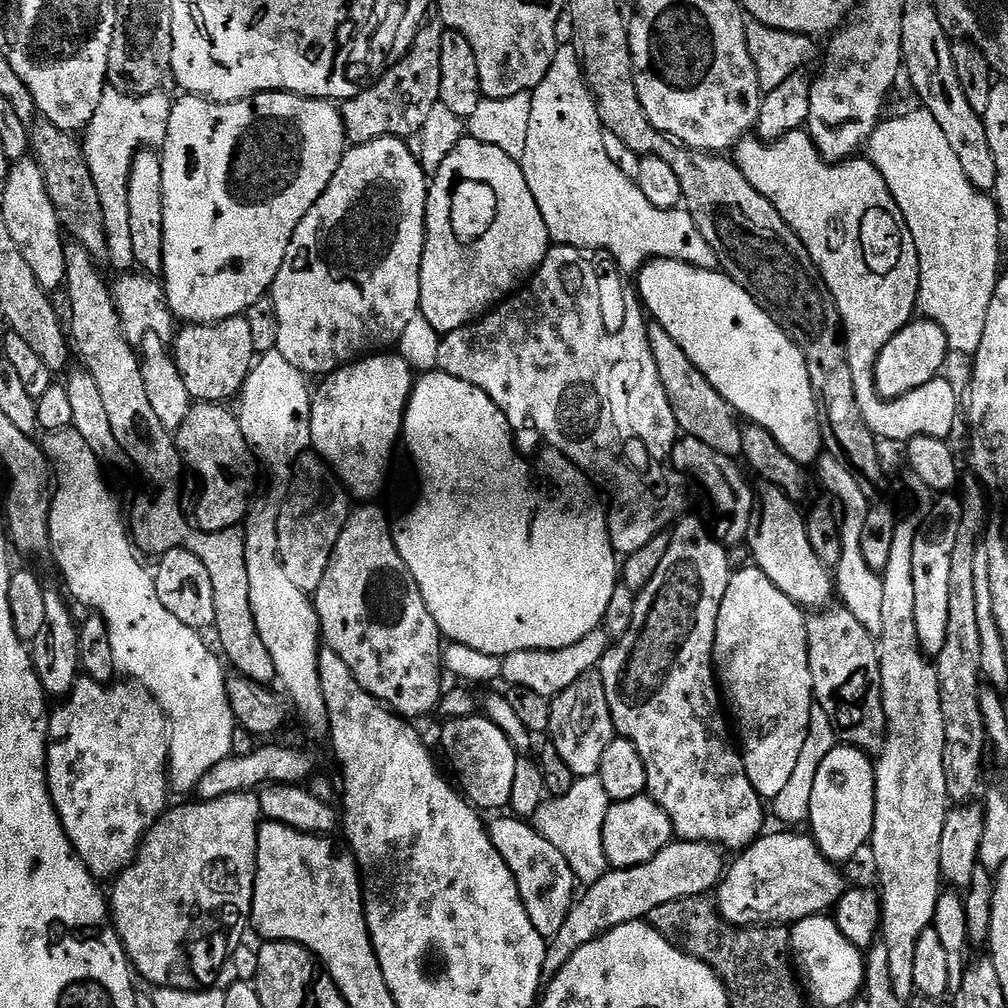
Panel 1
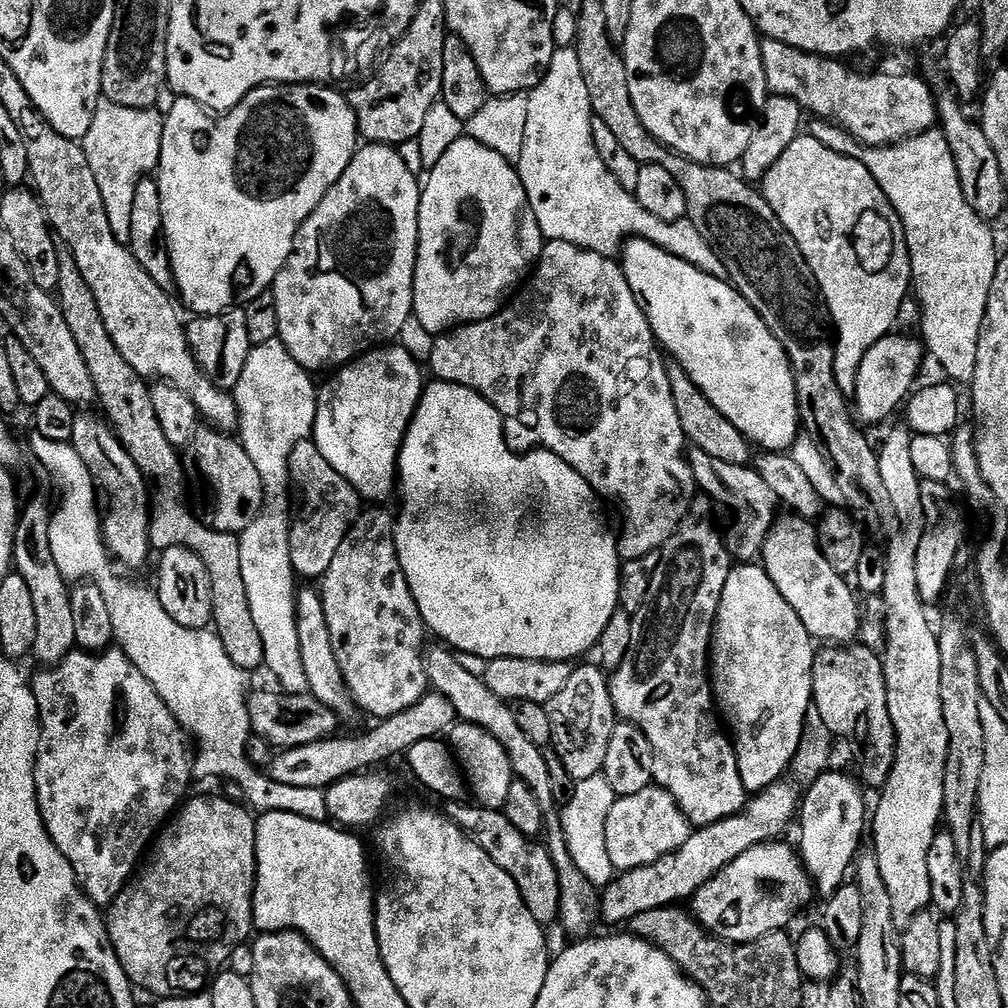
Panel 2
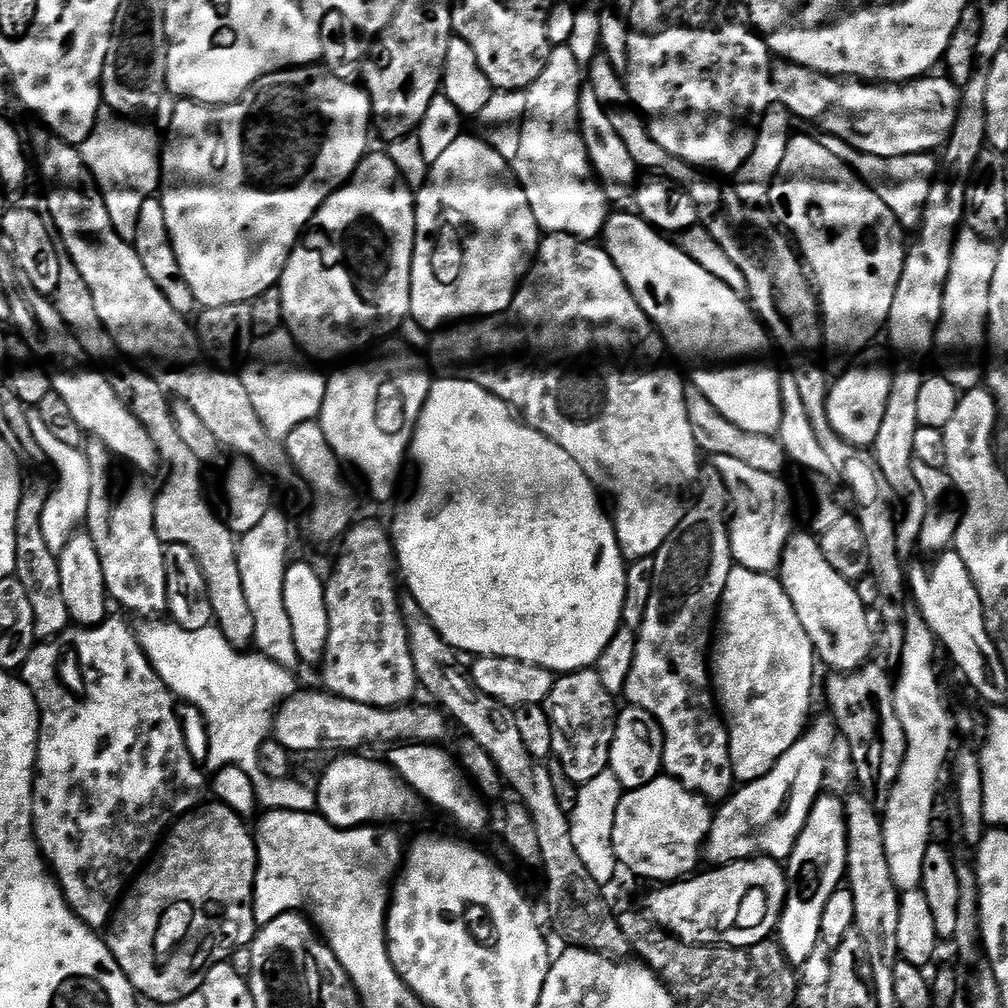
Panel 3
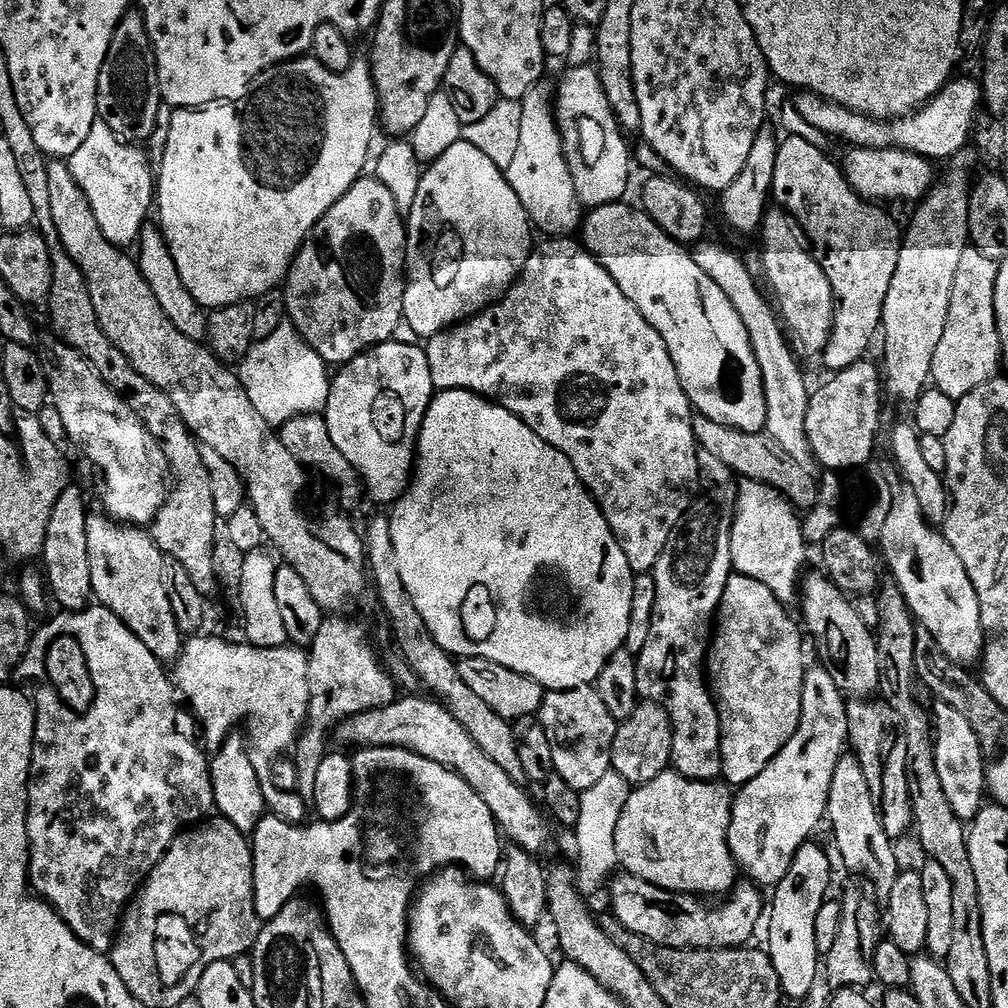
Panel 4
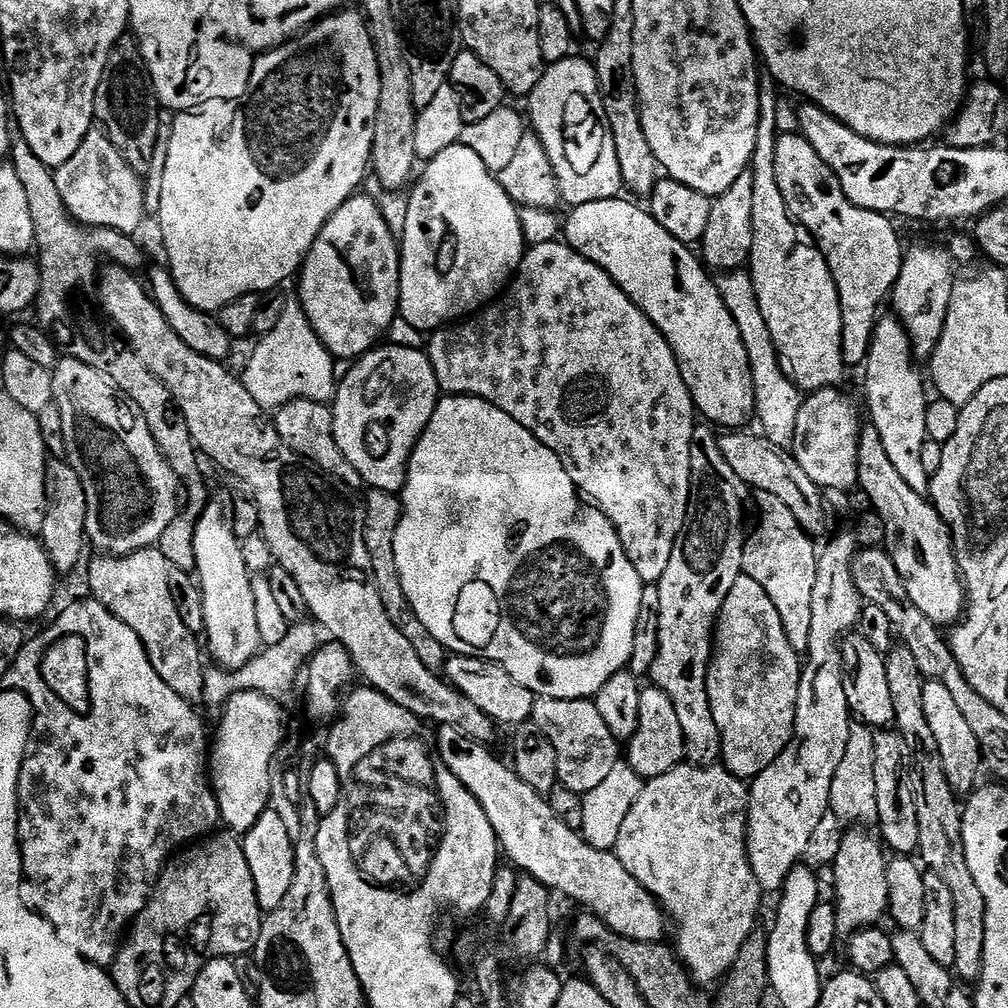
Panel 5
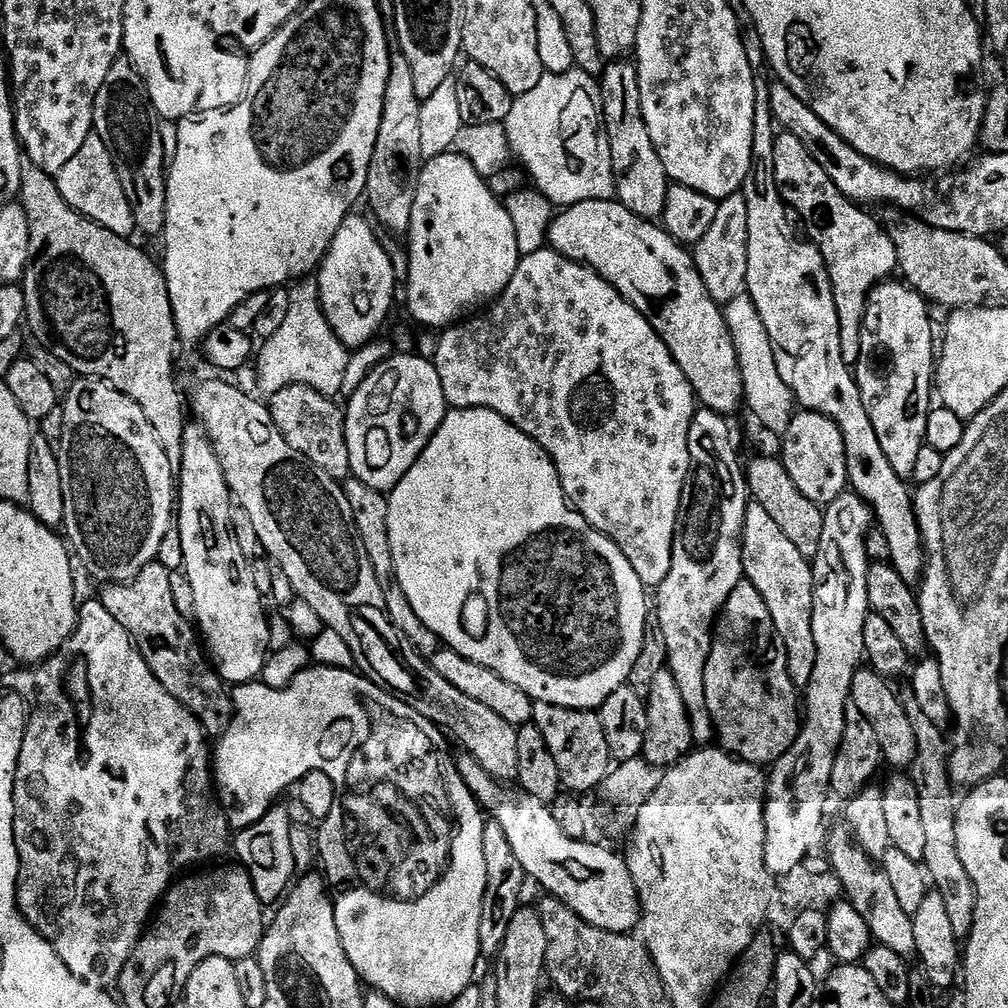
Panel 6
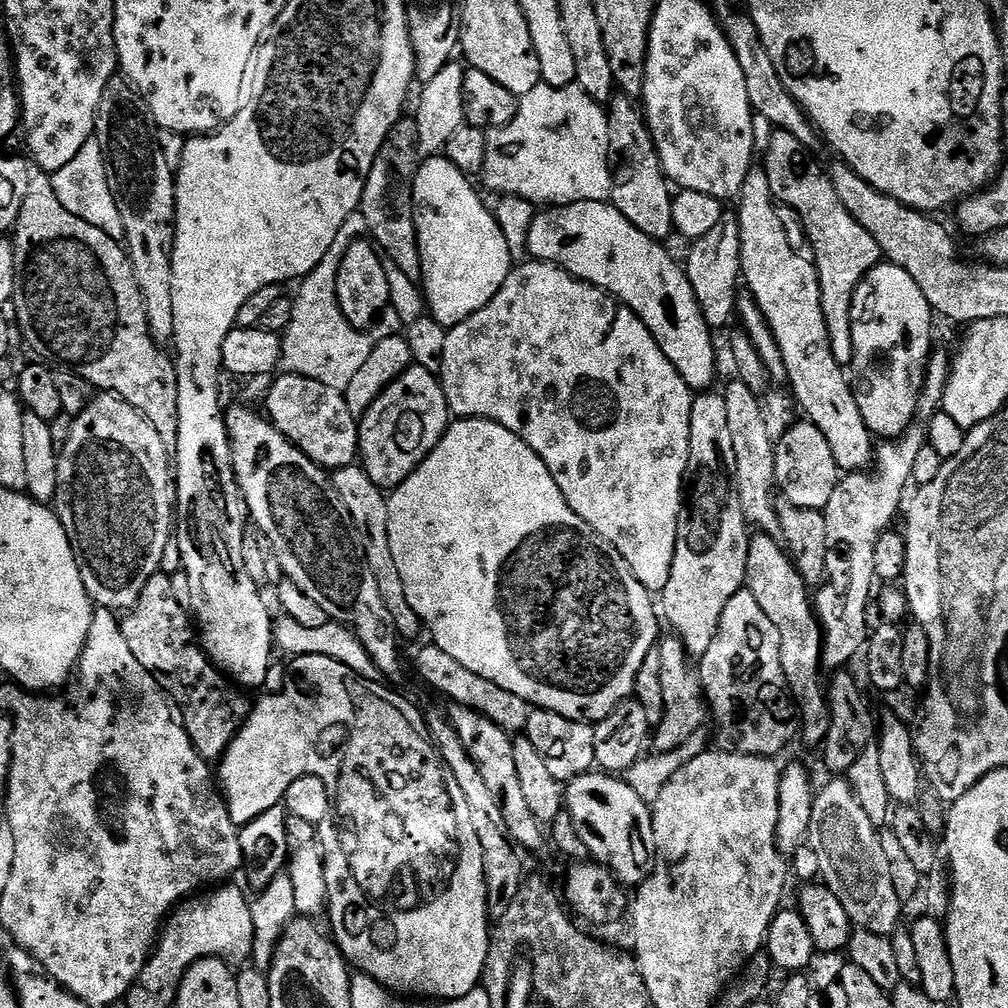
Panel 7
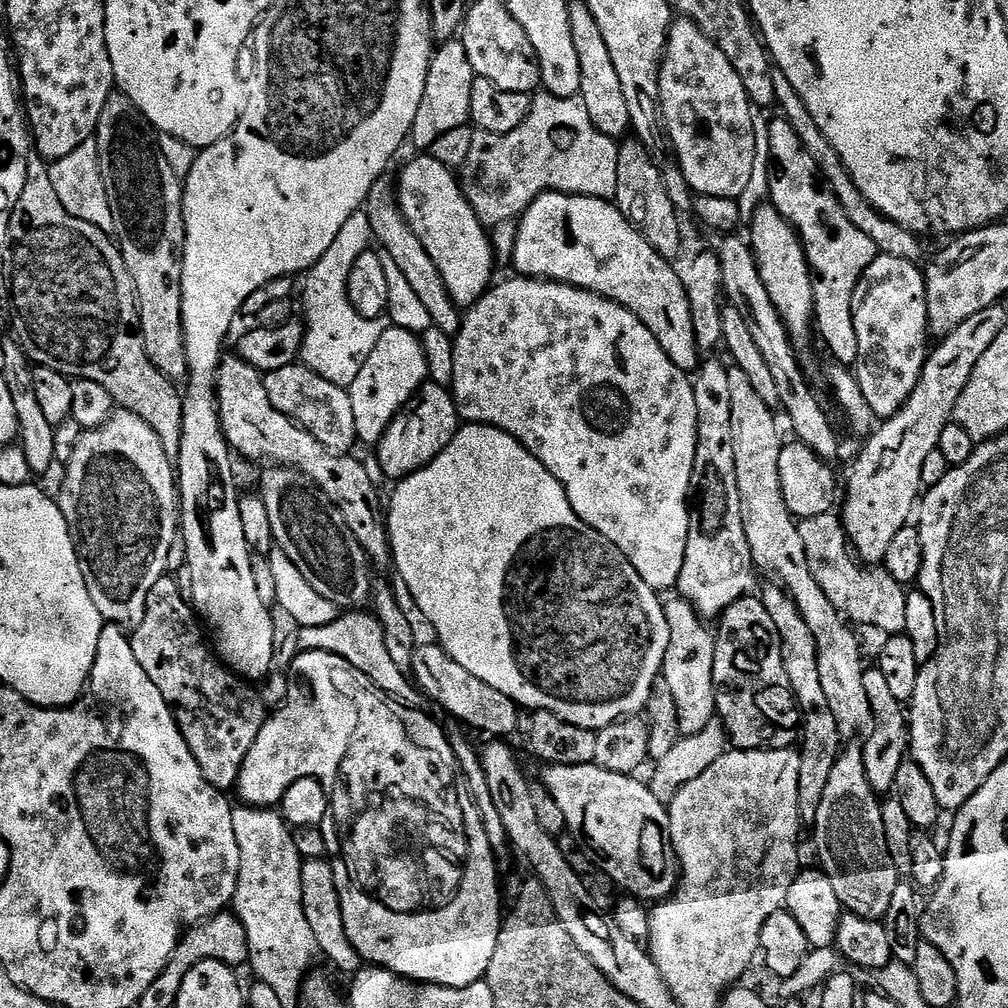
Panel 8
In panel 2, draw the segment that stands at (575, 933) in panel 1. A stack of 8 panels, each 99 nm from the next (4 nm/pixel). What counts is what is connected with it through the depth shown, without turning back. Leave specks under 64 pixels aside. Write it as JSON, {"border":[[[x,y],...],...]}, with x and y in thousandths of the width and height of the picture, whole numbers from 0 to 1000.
{"border":[[[783,776],[766,778],[760,784],[749,787],[738,799],[738,803],[716,815],[708,815],[699,821],[691,821],[674,843],[658,849],[653,856],[640,861],[630,861],[616,865],[595,891],[594,908],[603,917],[625,915],[632,907],[641,907],[641,903],[662,901],[686,894],[690,885],[704,871],[711,869],[728,851],[740,847],[753,837],[770,835],[782,821],[782,816],[789,814],[796,797],[795,783],[790,783]]]}

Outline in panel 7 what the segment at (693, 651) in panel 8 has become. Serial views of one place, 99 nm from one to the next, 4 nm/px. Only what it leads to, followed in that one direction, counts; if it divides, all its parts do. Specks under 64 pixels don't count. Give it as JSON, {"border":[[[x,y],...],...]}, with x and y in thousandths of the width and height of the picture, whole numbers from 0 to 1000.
{"border":[[[670,629],[660,630],[654,636],[656,647],[656,679],[659,711],[655,719],[649,722],[649,742],[651,746],[673,744],[682,734],[695,725],[700,714],[700,695],[698,685],[694,682],[694,672],[688,662],[688,652],[684,651],[679,638]]]}

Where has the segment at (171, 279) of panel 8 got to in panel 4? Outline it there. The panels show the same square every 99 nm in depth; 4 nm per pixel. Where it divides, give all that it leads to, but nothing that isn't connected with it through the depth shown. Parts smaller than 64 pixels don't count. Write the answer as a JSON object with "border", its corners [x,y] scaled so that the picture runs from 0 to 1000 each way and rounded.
{"border":[[[128,11],[111,39],[101,73],[97,77],[95,110],[98,118],[113,129],[113,133],[124,141],[147,139],[155,131],[155,122],[159,119],[161,96],[157,69],[155,68],[155,51],[143,25],[143,17],[138,11]]]}

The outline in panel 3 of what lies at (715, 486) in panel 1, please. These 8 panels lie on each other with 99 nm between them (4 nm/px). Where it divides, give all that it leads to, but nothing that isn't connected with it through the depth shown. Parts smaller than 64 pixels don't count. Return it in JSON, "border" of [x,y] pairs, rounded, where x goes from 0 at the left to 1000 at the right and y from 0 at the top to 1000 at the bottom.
{"border":[[[705,453],[704,459],[715,472],[716,482],[722,488],[724,515],[722,533],[727,557],[733,563],[748,567],[766,569],[774,563],[774,555],[780,546],[780,538],[788,531],[786,524],[786,488],[778,474],[756,470],[739,462],[729,454]]]}

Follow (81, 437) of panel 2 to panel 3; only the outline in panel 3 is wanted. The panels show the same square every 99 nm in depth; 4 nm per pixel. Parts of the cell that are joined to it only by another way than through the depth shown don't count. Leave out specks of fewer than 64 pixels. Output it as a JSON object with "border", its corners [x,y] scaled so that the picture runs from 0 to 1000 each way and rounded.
{"border":[[[91,438],[86,441],[85,451],[91,467],[85,527],[93,538],[93,546],[97,546],[97,558],[101,558],[107,590],[114,598],[116,595],[125,606],[143,611],[139,613],[158,612],[166,608],[167,586],[163,557],[165,542],[155,529],[153,488],[141,477],[135,476],[115,496],[111,489],[111,476],[107,473],[107,467],[113,459],[111,449],[105,441]]]}

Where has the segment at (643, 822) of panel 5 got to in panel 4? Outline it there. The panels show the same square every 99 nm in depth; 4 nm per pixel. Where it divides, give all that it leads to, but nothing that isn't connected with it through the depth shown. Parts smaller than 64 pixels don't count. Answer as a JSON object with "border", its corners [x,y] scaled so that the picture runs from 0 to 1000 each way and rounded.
{"border":[[[670,764],[657,767],[644,778],[634,779],[624,789],[617,812],[613,813],[611,842],[614,860],[622,868],[637,871],[662,885],[691,891],[714,891],[725,886],[732,876],[732,858],[722,838],[727,797],[728,786],[721,777],[686,774]]]}

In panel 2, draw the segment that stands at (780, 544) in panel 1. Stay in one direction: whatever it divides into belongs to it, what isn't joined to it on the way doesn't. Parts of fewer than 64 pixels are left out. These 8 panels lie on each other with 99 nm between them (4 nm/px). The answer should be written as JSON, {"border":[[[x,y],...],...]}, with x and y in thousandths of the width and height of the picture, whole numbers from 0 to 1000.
{"border":[[[778,510],[771,514],[758,539],[756,562],[764,577],[772,581],[772,589],[776,589],[776,593],[784,597],[788,609],[796,613],[796,621],[800,621],[807,636],[837,641],[852,632],[849,631],[853,627],[850,588],[846,580],[828,567],[823,558],[819,558],[813,545],[812,524],[807,517],[798,516],[789,510]]]}

